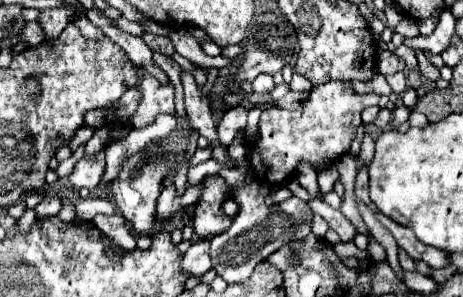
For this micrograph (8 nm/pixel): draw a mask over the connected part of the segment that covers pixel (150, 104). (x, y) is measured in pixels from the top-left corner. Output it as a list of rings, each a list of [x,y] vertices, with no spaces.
[[[139,68],[139,72],[143,76],[143,80],[141,80],[141,84],[137,88],[143,94],[143,100],[141,100],[137,112],[129,120],[133,128],[149,126],[155,120],[155,116],[161,114],[161,112],[175,114],[175,108],[173,108],[173,86],[161,86],[143,68]]]

